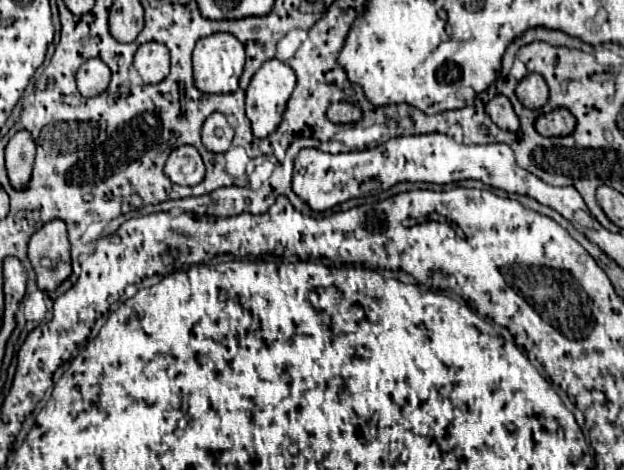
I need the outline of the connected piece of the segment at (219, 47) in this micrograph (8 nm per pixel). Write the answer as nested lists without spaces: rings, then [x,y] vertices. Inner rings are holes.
[[[215,33],[197,41],[193,49],[193,79],[203,93],[233,93],[239,87],[239,77],[245,65],[245,49],[231,33]]]

